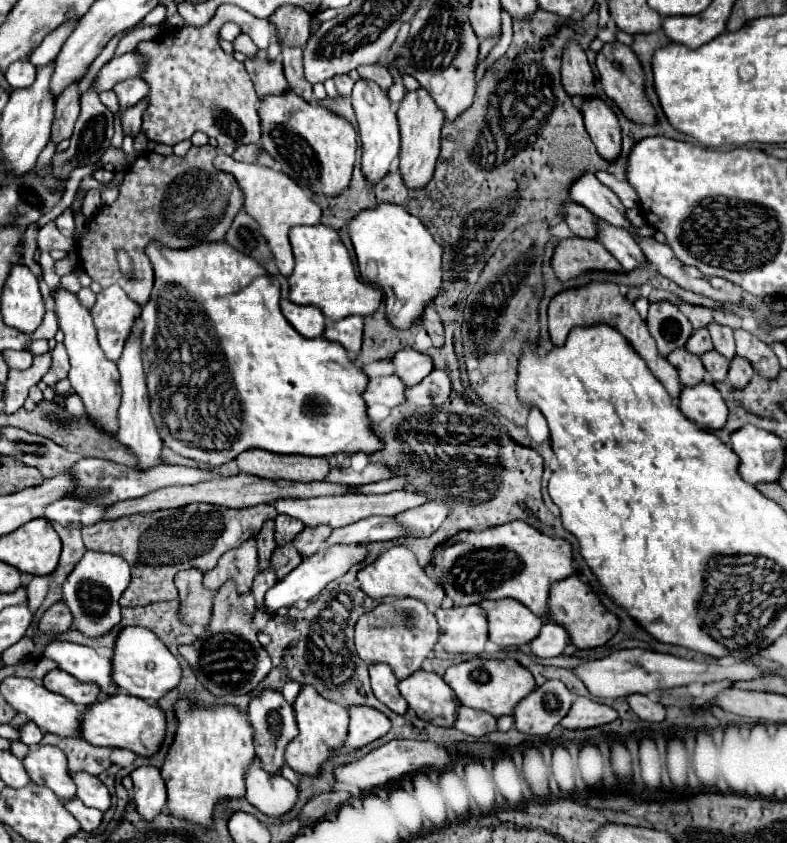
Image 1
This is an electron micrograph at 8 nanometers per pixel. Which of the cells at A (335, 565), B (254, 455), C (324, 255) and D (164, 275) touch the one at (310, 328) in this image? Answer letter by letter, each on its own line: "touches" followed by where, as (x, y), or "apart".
A: apart
B: apart
C: touches (312, 305)
D: touches (293, 326)

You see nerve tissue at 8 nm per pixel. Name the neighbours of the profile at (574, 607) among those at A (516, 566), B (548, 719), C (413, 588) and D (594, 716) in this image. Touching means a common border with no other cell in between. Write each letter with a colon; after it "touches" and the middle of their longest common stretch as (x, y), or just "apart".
A: touches (549, 589)
B: apart
C: apart
D: apart

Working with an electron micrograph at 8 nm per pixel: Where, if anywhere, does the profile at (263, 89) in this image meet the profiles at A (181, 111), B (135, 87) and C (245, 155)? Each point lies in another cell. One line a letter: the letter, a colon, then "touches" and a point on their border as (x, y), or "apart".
A: touches (251, 82)
B: apart
C: apart

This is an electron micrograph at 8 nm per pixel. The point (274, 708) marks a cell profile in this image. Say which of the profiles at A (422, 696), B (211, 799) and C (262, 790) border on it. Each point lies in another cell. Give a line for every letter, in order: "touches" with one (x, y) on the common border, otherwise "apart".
A: apart
B: touches (252, 735)
C: touches (265, 770)

